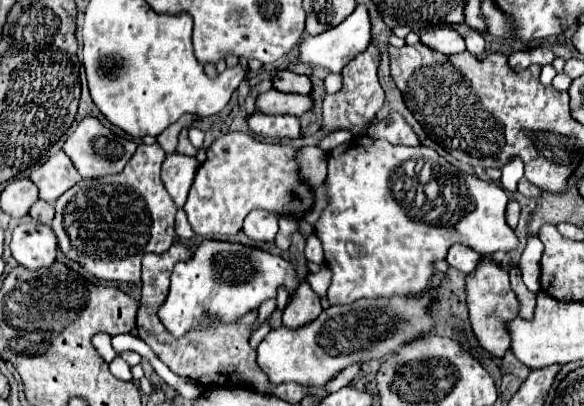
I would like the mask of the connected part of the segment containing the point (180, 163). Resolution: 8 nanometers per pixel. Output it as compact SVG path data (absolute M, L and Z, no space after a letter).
M167 155L167 159L163 161L161 167L161 181L165 185L165 189L169 191L173 203L177 209L183 209L189 187L193 183L193 175L197 171L199 163L195 161L195 157L185 157L185 155Z

